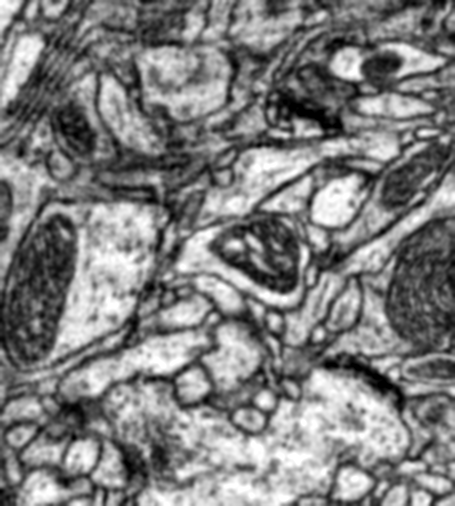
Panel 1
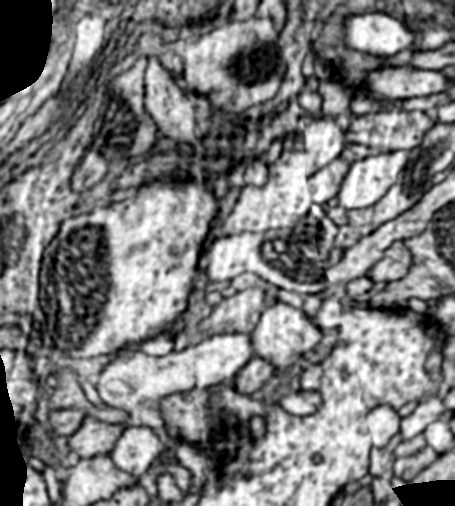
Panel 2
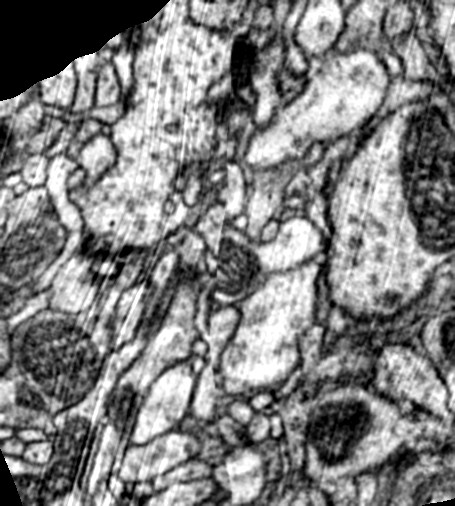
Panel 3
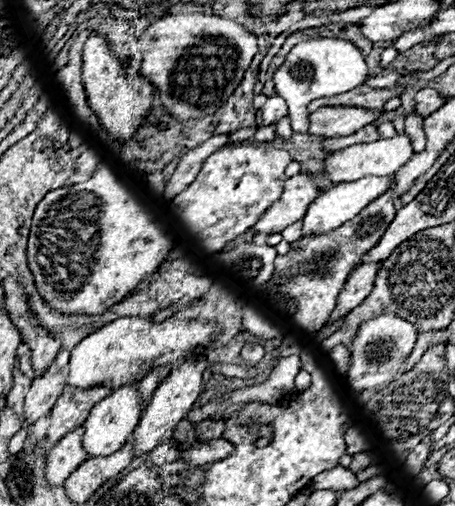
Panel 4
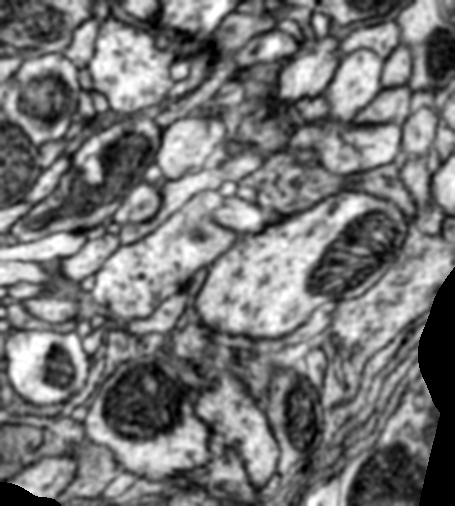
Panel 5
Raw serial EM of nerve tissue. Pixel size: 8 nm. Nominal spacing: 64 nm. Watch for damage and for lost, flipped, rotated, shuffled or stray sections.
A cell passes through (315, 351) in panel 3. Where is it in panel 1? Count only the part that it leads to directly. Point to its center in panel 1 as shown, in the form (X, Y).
(223, 178)

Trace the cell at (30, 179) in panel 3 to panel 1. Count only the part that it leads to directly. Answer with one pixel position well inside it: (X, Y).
(420, 500)

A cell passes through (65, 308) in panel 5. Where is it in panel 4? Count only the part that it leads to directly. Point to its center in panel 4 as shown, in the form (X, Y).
(344, 122)

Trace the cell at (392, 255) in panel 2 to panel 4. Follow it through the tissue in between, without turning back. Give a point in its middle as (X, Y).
(358, 285)

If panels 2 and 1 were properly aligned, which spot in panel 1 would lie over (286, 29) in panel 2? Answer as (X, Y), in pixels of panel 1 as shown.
(246, 73)

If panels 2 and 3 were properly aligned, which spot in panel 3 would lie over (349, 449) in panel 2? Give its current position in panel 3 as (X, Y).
(136, 146)

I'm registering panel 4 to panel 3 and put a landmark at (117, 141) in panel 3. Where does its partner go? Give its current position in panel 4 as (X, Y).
(341, 447)

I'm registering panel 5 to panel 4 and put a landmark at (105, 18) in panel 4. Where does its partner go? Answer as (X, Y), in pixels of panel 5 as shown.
(250, 489)

